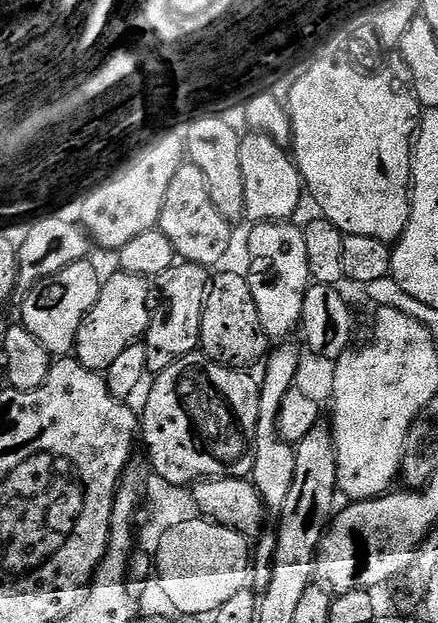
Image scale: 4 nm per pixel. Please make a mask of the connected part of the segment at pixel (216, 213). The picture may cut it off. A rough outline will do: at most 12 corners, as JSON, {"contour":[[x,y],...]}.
{"contour":[[185,162],[166,192],[158,231],[177,257],[213,266],[233,225]]}

